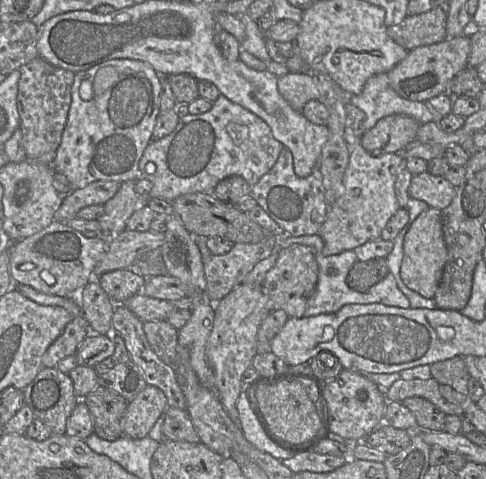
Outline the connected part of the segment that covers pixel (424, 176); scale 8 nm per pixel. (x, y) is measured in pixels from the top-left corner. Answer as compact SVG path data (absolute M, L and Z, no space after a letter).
M428 171L413 175L409 187L411 198L422 200L440 211L450 205L455 195L456 187L445 176L435 176Z

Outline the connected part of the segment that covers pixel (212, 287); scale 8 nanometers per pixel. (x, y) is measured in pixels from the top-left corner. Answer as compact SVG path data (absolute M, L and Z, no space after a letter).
M269 236L258 243L234 243L232 249L220 255L212 255L204 264L208 294L213 302L218 302L236 286L243 283L254 266L269 257L278 243L279 236Z

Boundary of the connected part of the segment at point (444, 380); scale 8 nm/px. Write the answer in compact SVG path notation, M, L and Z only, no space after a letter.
M463 357L435 362L430 365L431 376L439 383L452 387L465 398L468 396L468 380L470 375Z

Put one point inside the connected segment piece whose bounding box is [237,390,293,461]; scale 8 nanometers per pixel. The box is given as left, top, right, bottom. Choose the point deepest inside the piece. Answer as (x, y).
(247, 418)

